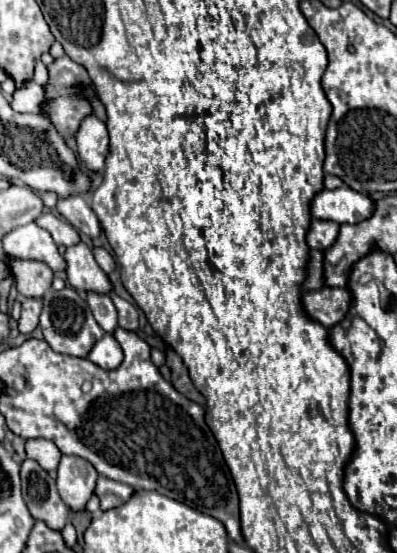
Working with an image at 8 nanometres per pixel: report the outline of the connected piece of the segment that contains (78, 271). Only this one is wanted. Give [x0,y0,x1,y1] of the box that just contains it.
[64,242,112,294]

